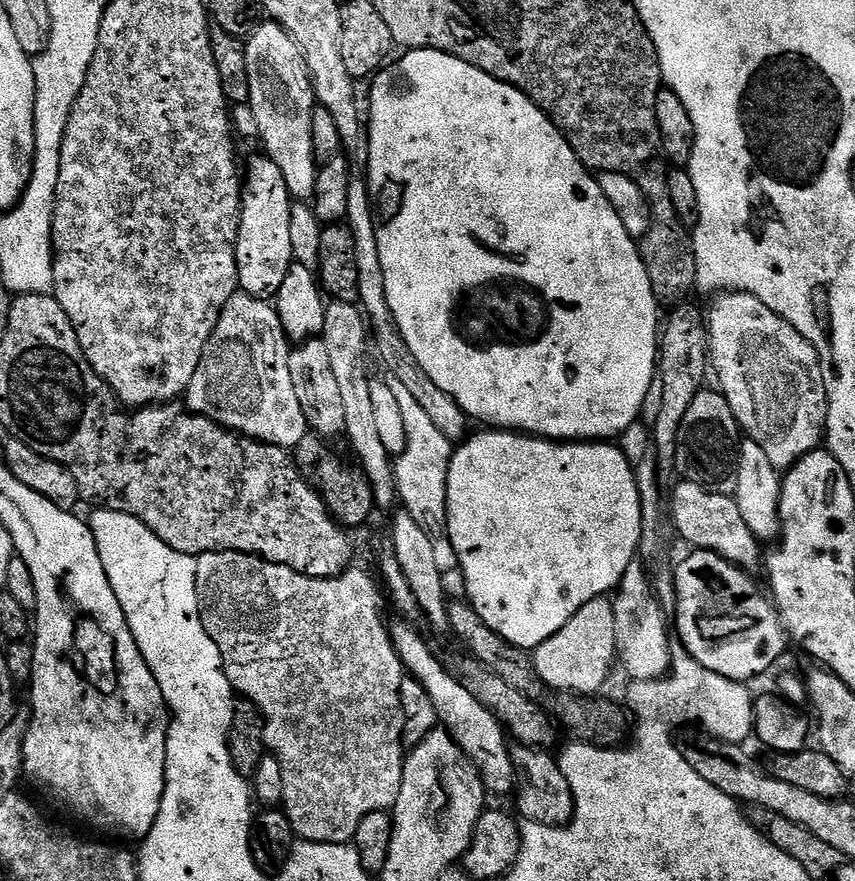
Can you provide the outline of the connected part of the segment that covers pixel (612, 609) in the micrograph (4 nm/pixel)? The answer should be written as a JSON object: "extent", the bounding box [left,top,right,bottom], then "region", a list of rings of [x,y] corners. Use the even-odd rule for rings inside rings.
{"extent":[530,596,617,696],"region":[[[599,596],[597,600],[586,602],[572,615],[560,630],[554,633],[546,642],[539,644],[531,653],[530,659],[535,667],[537,676],[544,683],[545,689],[553,693],[571,692],[578,696],[591,696],[599,693],[600,687],[608,680],[608,671],[612,668],[612,662],[617,659],[615,646],[615,614],[617,605],[611,604],[608,596]]]}

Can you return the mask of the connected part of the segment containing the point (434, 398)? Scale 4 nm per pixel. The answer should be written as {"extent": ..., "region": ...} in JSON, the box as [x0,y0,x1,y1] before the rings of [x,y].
{"extent":[349,219,470,444],"region":[[[373,219],[349,221],[349,228],[355,234],[356,261],[359,264],[359,301],[363,306],[365,315],[370,321],[374,337],[374,348],[377,348],[381,360],[390,368],[393,375],[405,383],[410,394],[421,403],[422,410],[429,415],[430,420],[445,434],[446,438],[453,444],[461,443],[468,434],[470,425],[464,411],[453,402],[445,391],[435,386],[434,382],[424,371],[417,366],[415,360],[408,353],[408,347],[399,336],[396,324],[392,320],[392,312],[388,308],[385,298],[385,279],[382,275],[381,258],[378,256],[377,230]]]}

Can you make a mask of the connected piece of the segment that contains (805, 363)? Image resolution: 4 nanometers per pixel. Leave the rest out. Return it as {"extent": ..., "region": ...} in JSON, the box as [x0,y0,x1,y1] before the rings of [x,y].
{"extent":[706,290,828,470],"region":[[[731,290],[725,291],[712,304],[712,313],[707,313],[706,327],[708,330],[708,350],[710,353],[710,368],[714,373],[716,372],[716,380],[719,391],[722,392],[729,403],[730,410],[733,412],[733,417],[736,419],[737,425],[742,429],[744,427],[743,435],[749,440],[753,440],[762,448],[767,456],[767,463],[769,465],[780,468],[779,470],[787,470],[801,460],[808,452],[817,451],[821,447],[822,441],[826,436],[826,425],[828,422],[828,414],[826,411],[826,393],[812,377],[812,359],[818,356],[818,353],[803,336],[798,334],[798,330],[794,330],[794,326],[790,326],[780,317],[777,312],[771,312],[765,304],[763,304],[754,294],[746,294],[745,292],[734,292]]]}

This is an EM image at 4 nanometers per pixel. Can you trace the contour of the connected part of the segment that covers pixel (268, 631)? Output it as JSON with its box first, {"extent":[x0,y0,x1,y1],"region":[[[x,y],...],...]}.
{"extent":[195,552,406,844],"region":[[[203,552],[196,557],[196,594],[195,600],[200,603],[200,627],[213,640],[220,654],[224,657],[224,673],[233,689],[241,697],[247,698],[256,705],[264,721],[264,742],[271,755],[276,756],[283,772],[282,808],[292,823],[292,831],[301,841],[309,844],[347,844],[355,841],[356,831],[366,818],[366,814],[374,814],[395,809],[396,799],[402,790],[402,774],[404,773],[405,749],[401,743],[401,724],[404,718],[400,708],[400,687],[406,672],[398,666],[394,659],[392,637],[389,629],[367,620],[364,616],[372,616],[376,612],[376,604],[372,595],[376,588],[372,580],[364,572],[349,570],[331,580],[310,578],[306,574],[298,574],[281,564],[269,564],[258,556],[248,556],[244,552]]]}

